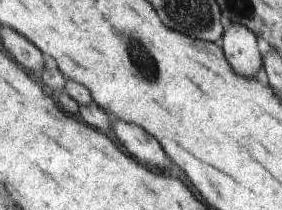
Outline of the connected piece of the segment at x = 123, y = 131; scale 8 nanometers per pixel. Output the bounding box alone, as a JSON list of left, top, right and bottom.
[111,118,172,169]

